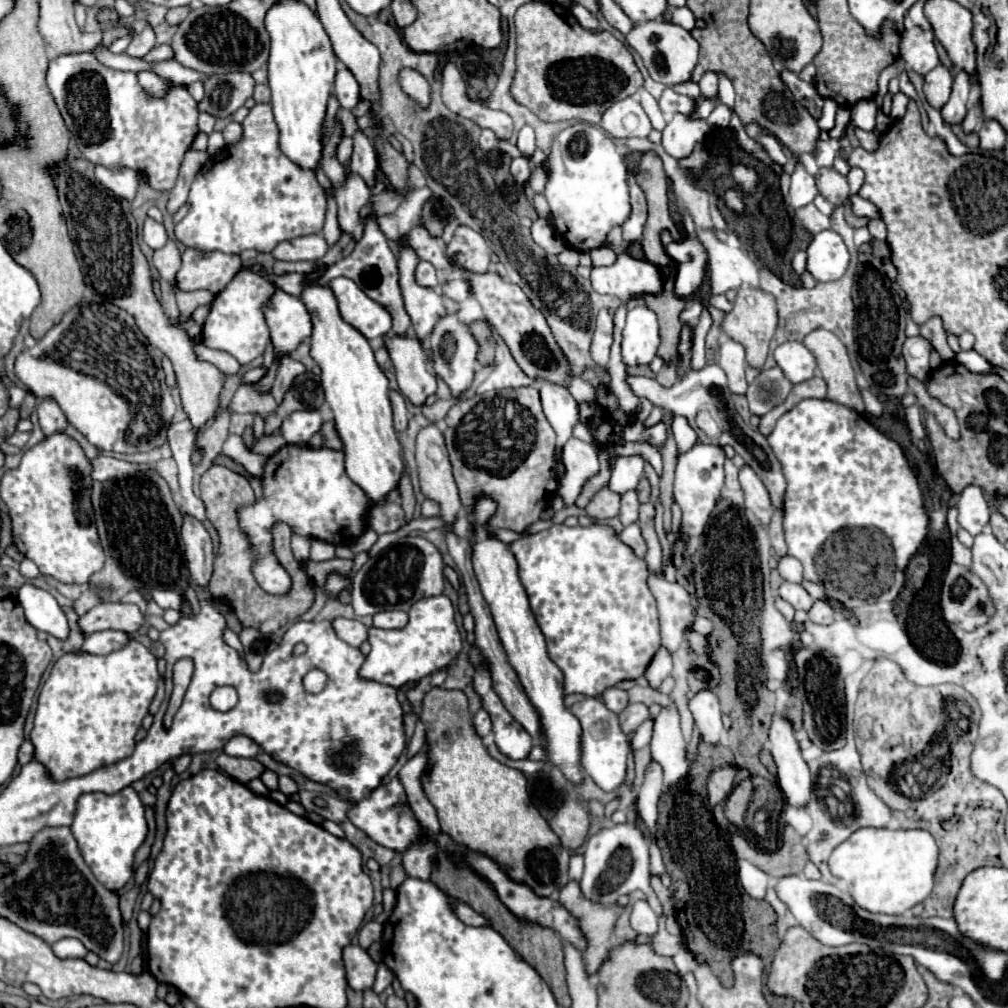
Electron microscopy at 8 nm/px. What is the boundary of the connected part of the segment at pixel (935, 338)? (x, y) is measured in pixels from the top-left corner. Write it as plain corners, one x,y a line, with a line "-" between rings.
929,319
923,327
919,327
919,333
931,341
931,345
935,347
935,351
941,355
943,361
951,361
955,357
955,353
951,351
949,343
947,343
947,333
943,329
941,319

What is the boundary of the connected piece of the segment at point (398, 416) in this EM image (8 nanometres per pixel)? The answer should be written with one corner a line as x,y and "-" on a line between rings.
389,391
389,399
391,399
391,407
393,407
393,423
397,431
405,431
407,429
407,405
405,399
399,391

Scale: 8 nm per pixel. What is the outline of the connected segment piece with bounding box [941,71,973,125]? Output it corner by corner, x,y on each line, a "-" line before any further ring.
959,71
955,75
955,83
953,83
953,93
951,99
947,101
947,105
941,109
945,123
955,125
961,123
965,113
967,113
967,99
969,99
969,89
971,89
971,81
973,77
965,71

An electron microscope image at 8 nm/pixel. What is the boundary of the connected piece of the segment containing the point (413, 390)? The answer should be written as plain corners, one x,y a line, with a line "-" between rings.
393,335
383,337
383,347
393,361
399,391
415,405
423,405
437,389
437,375
429,369
423,345
417,337

